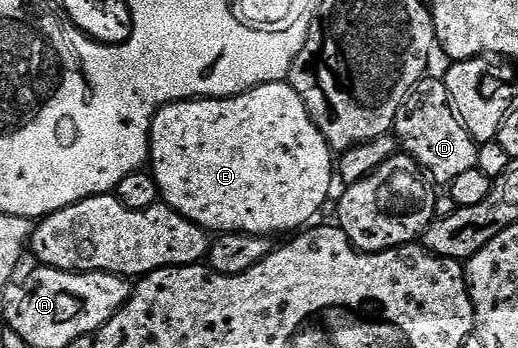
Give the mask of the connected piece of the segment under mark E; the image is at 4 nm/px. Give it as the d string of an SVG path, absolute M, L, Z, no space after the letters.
M269 81L261 83L256 89L248 93L239 93L235 97L220 97L218 99L192 99L189 101L175 101L171 105L164 105L155 114L151 124L151 148L149 150L149 172L154 177L162 204L176 209L185 219L197 223L215 235L224 233L248 233L271 237L275 233L299 231L308 223L314 222L319 208L327 201L331 193L331 177L333 181L333 150L321 135L319 128L313 123L301 95L293 91L287 81Z

